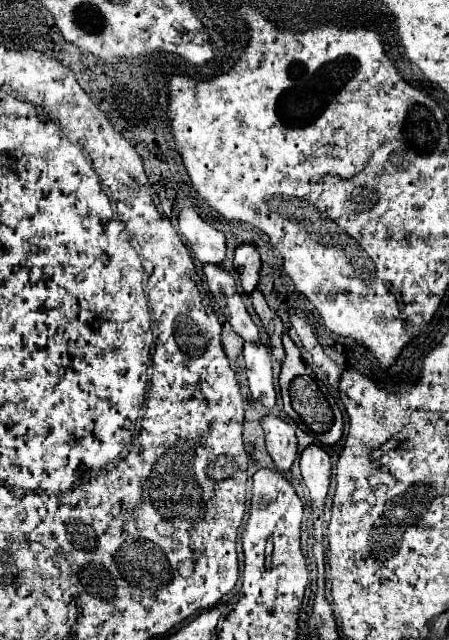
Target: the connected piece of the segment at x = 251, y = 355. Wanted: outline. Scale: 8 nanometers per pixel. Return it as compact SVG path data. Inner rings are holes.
M245 343L243 349L245 367L247 367L247 381L251 389L251 397L261 401L265 407L275 405L275 385L271 373L271 357L263 345Z

